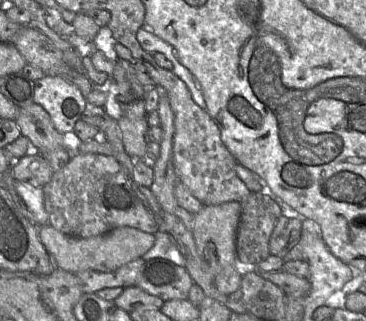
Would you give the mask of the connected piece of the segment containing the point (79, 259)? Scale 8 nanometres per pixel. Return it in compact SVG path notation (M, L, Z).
M48 223L39 227L38 230L39 238L55 266L74 274L84 270L114 271L122 265L142 257L155 244L154 234L129 226L118 227L106 234L89 238L68 236Z

